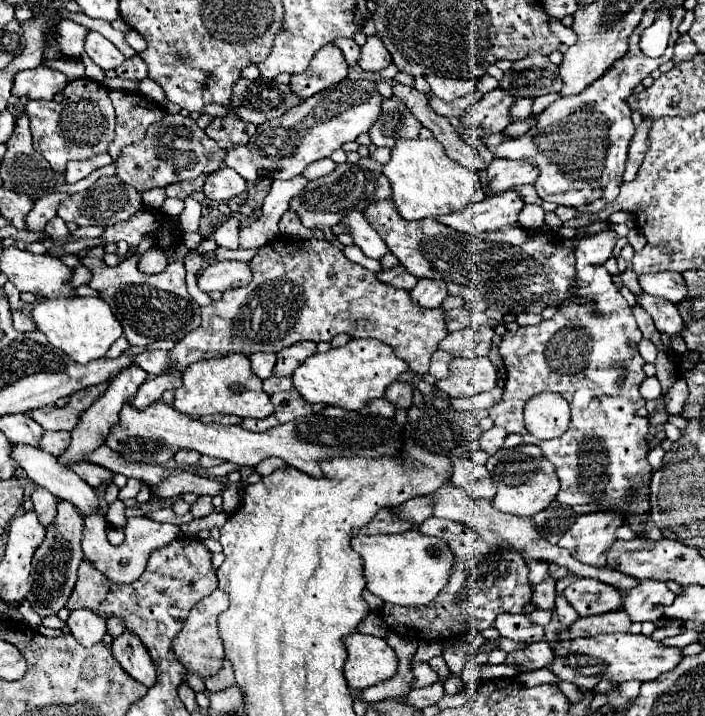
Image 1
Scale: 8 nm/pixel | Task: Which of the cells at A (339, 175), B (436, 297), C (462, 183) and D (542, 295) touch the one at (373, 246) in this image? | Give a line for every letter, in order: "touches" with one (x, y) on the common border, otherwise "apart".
A: touches (348, 212)
B: apart
C: apart
D: touches (375, 230)

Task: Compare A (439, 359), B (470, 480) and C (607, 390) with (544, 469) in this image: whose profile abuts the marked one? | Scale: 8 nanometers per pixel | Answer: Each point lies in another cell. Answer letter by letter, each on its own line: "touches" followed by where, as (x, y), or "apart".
A: apart
B: touches (491, 480)
C: touches (549, 462)

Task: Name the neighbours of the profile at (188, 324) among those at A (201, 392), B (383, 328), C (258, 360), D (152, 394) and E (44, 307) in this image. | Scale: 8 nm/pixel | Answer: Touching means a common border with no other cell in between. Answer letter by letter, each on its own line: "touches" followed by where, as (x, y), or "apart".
A: apart
B: touches (196, 328)
C: apart
D: apart
E: touches (113, 314)

